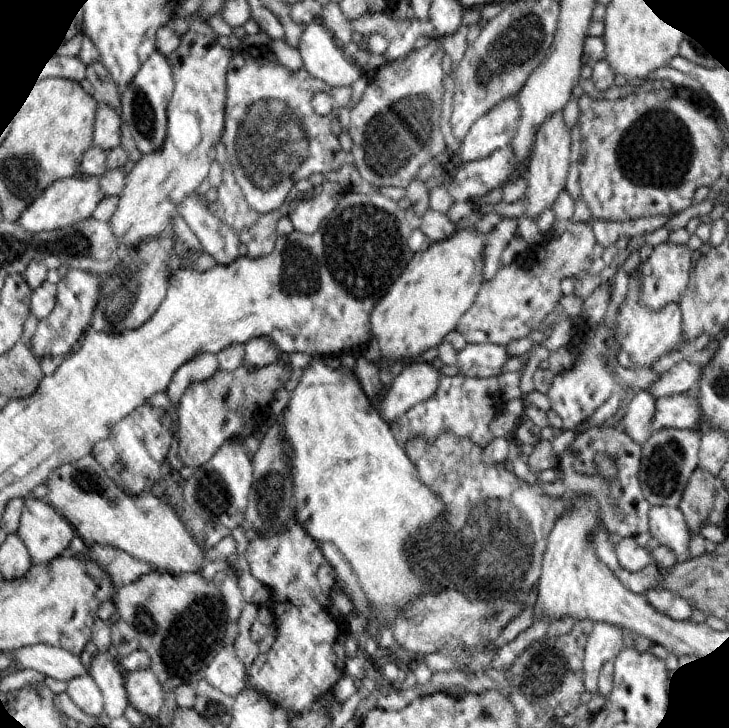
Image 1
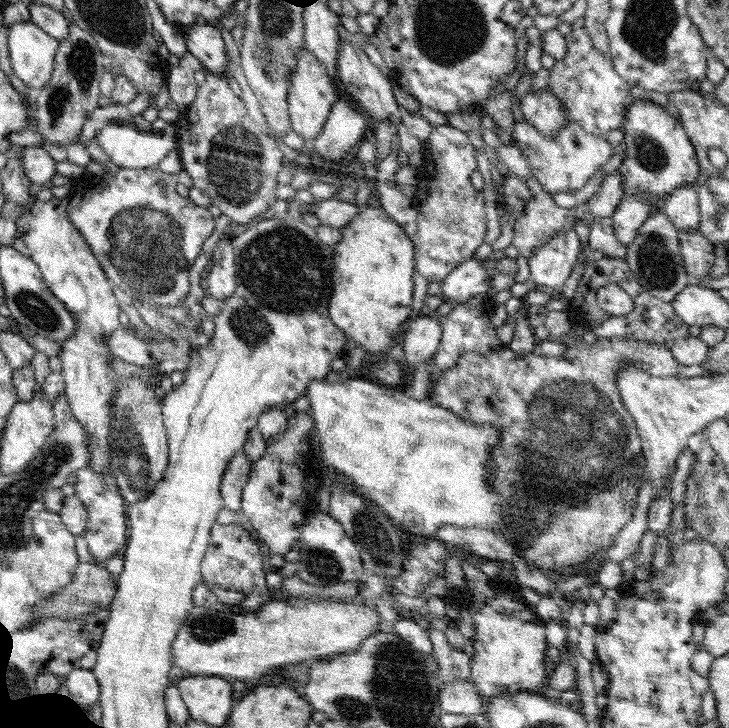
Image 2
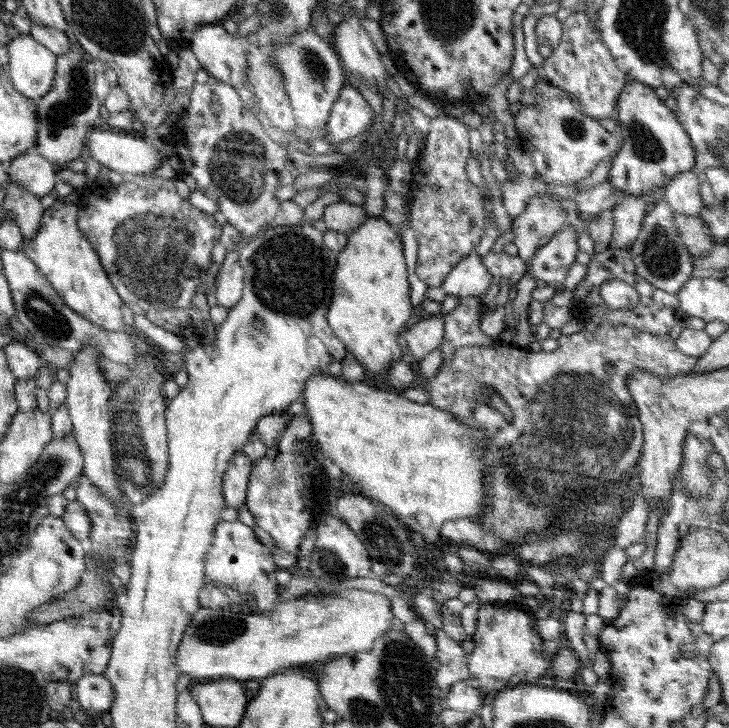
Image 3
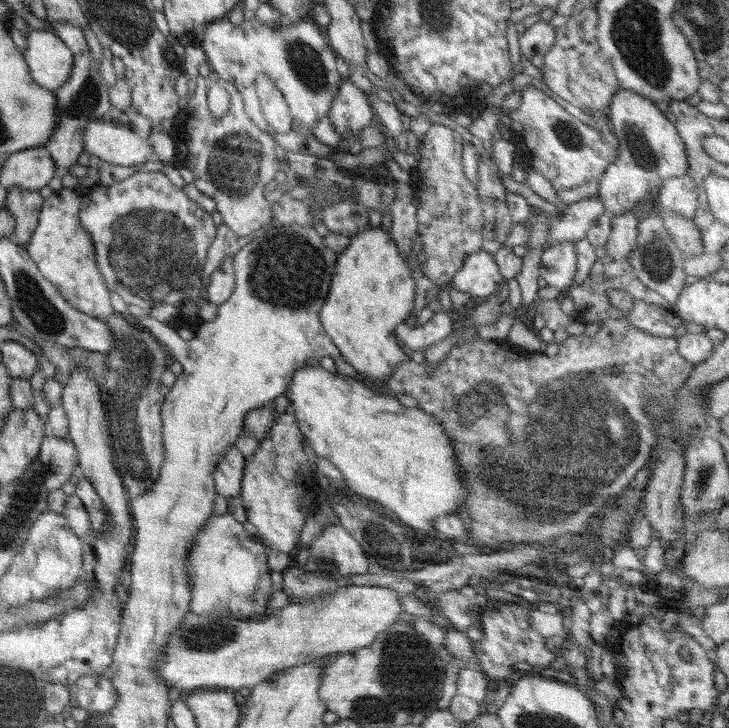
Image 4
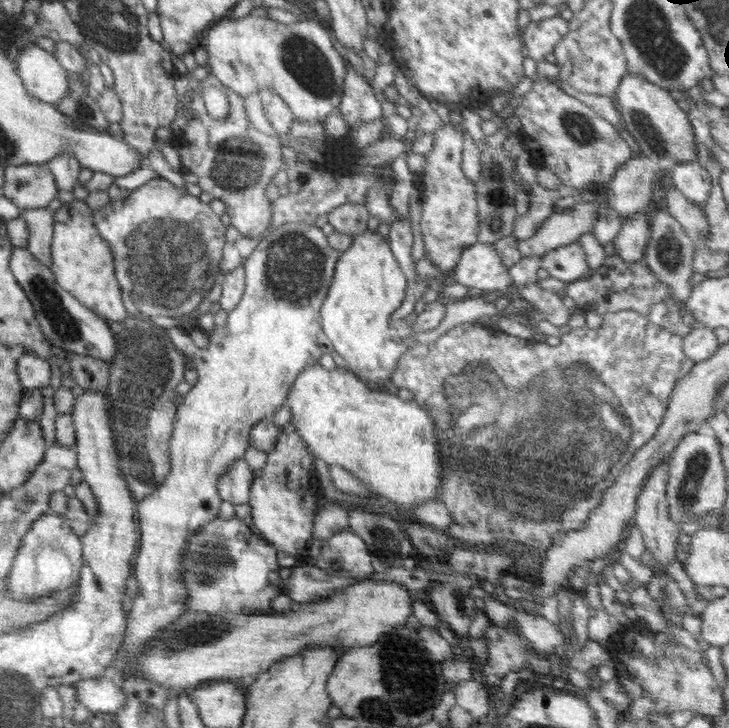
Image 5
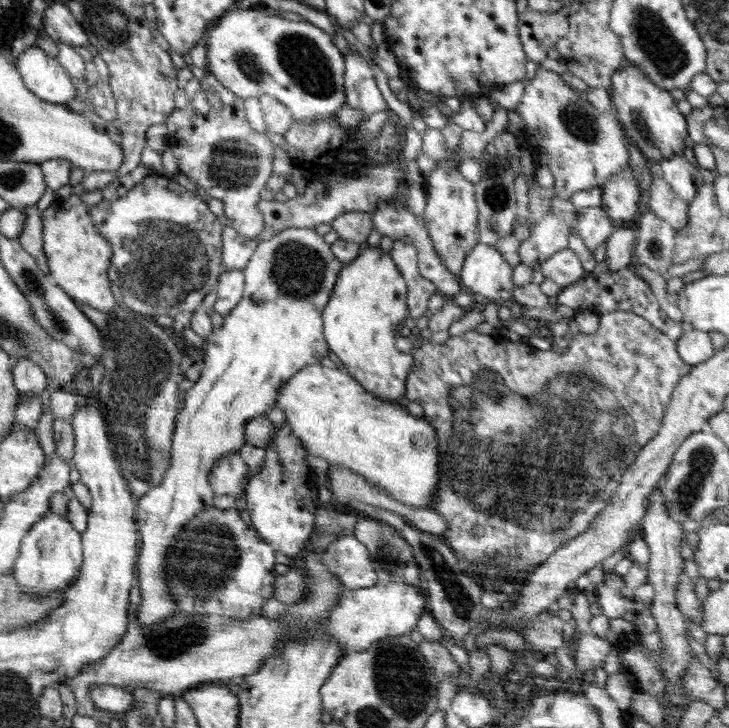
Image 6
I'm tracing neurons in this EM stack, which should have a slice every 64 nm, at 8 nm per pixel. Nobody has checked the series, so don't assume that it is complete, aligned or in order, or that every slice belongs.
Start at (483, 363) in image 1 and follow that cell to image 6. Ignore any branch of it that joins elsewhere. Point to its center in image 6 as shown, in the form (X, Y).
(484, 271)

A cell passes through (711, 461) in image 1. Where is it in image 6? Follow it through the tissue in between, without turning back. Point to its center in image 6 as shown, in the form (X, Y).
(685, 178)

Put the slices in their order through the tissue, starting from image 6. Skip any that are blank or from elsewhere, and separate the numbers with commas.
6, 5, 4, 3, 2, 1

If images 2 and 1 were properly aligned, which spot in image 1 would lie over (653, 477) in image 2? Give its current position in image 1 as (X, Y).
(520, 628)

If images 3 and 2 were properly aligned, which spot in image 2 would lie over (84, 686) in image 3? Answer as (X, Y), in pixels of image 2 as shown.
(74, 680)

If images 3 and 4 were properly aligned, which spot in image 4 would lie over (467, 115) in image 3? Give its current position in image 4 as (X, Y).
(461, 119)

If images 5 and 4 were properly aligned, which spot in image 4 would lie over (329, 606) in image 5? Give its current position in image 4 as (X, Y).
(322, 610)

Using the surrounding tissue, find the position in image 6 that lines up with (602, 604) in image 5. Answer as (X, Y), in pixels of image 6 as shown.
(602, 601)

